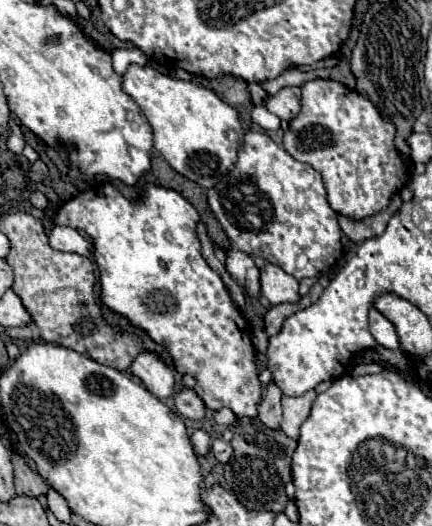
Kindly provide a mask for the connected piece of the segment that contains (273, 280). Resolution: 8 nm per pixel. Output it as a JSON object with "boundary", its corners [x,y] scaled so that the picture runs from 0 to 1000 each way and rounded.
{"boundary":[[[618,500],[604,511],[604,561],[627,576],[683,576],[692,568],[692,534],[678,523],[664,523],[650,508]]]}

